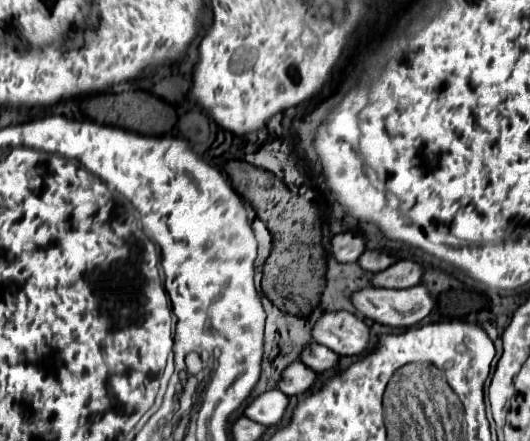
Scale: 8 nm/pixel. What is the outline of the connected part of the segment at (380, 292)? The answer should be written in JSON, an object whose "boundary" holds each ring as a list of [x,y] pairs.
{"boundary":[[[425,284],[403,288],[403,290],[389,290],[389,288],[369,286],[369,288],[363,288],[363,290],[355,292],[351,300],[353,300],[355,308],[363,316],[367,316],[367,318],[371,318],[371,320],[375,320],[379,324],[391,326],[391,328],[411,328],[411,326],[417,326],[435,308],[435,296],[429,292],[429,288]]]}

